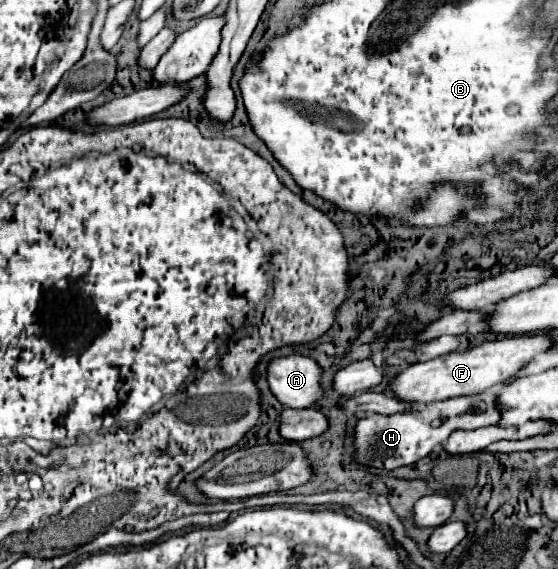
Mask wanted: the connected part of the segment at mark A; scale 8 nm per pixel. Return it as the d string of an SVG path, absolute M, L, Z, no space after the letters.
M290 354L268 362L266 380L284 408L312 408L322 398L320 372L312 358Z

